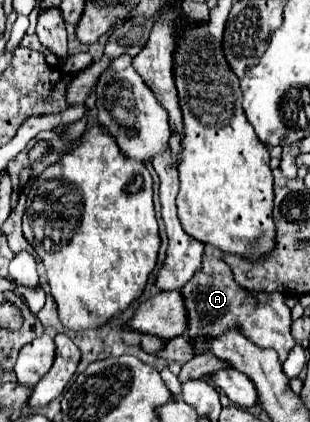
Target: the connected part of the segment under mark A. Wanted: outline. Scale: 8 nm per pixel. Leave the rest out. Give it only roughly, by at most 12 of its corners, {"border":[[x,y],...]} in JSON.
{"border":[[220,252],[182,286],[190,338],[238,326],[286,360],[292,314],[280,292],[238,286]]}

